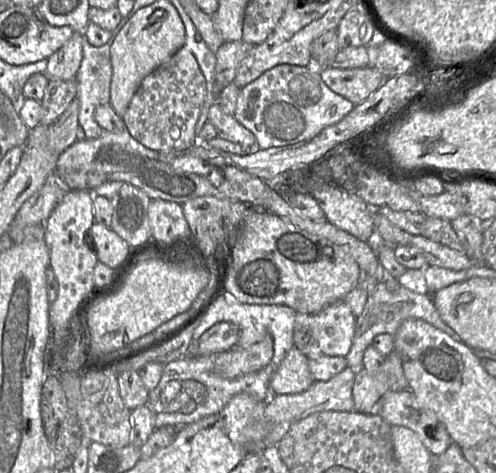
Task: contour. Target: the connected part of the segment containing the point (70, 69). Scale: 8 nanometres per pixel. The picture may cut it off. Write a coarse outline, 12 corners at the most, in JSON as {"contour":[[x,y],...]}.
{"contour":[[83,33],[72,37],[47,60],[49,80],[76,78]]}

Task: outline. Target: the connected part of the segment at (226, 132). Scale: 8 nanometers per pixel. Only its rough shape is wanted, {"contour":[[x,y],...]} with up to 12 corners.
{"contour":[[218,102],[208,120],[217,137],[246,147],[256,144],[253,133]]}

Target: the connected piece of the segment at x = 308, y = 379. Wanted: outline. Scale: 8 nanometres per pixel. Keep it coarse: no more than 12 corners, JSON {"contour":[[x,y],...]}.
{"contour":[[294,346],[273,375],[272,394],[298,394],[314,382]]}

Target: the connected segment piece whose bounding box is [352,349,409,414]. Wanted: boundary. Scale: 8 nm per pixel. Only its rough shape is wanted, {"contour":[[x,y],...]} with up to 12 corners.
{"contour":[[393,349],[375,374],[353,382],[354,411],[378,414],[387,392],[409,389]]}

